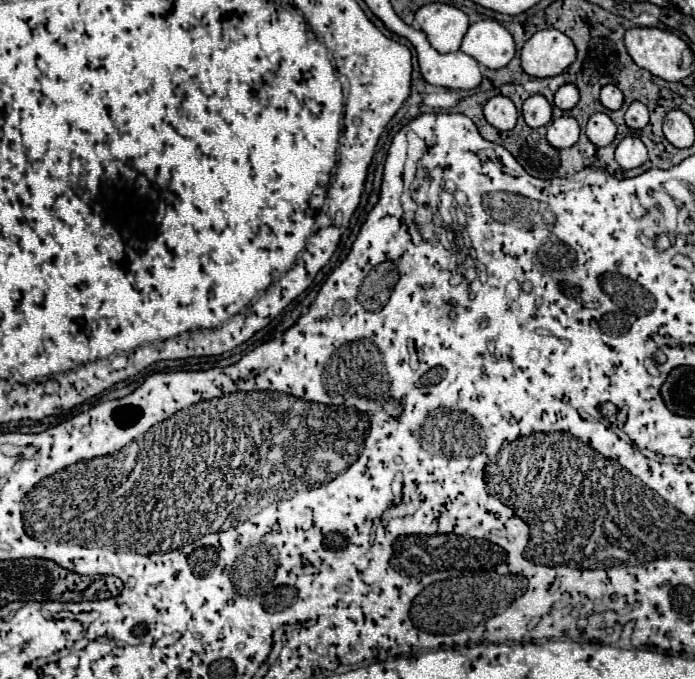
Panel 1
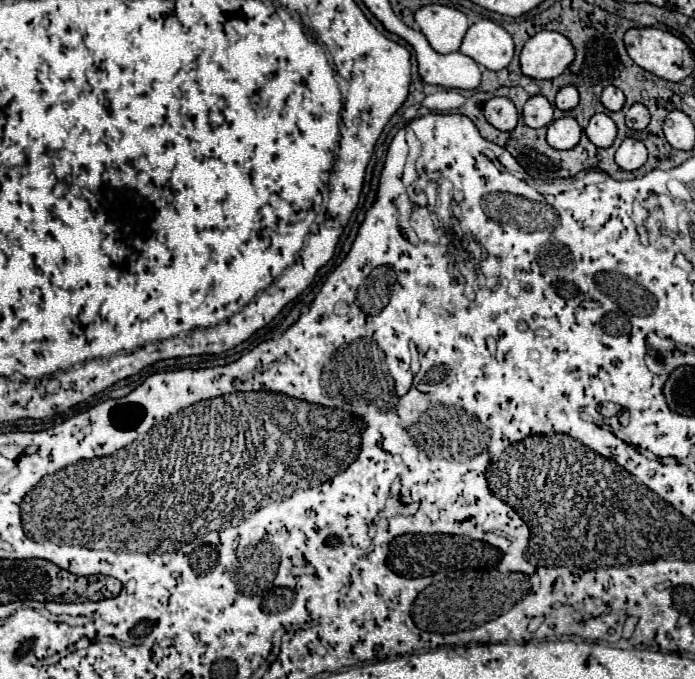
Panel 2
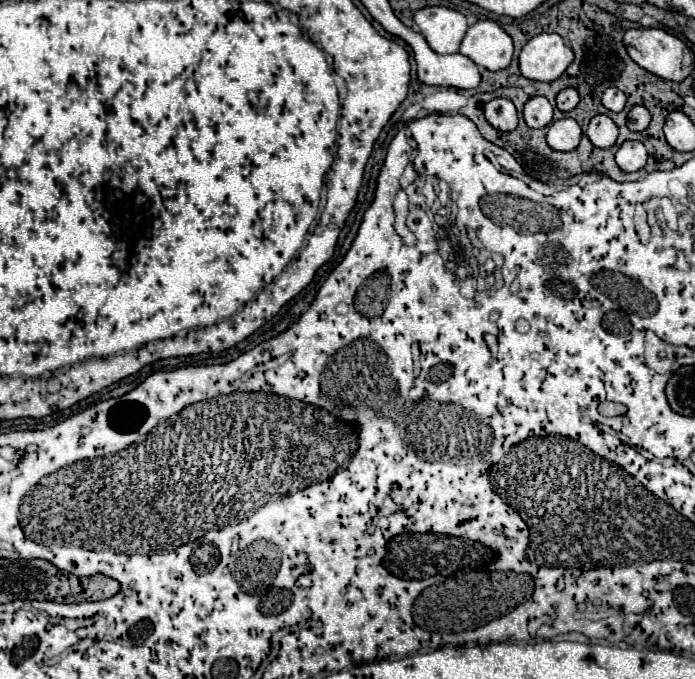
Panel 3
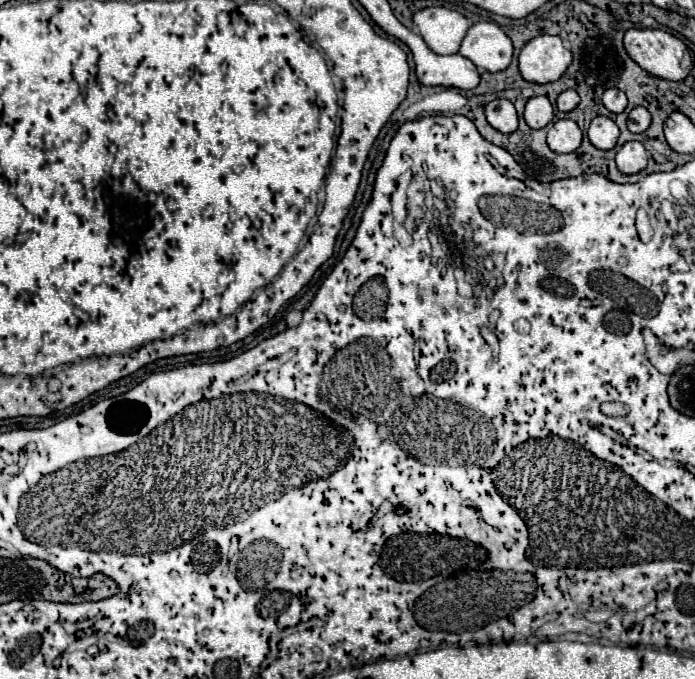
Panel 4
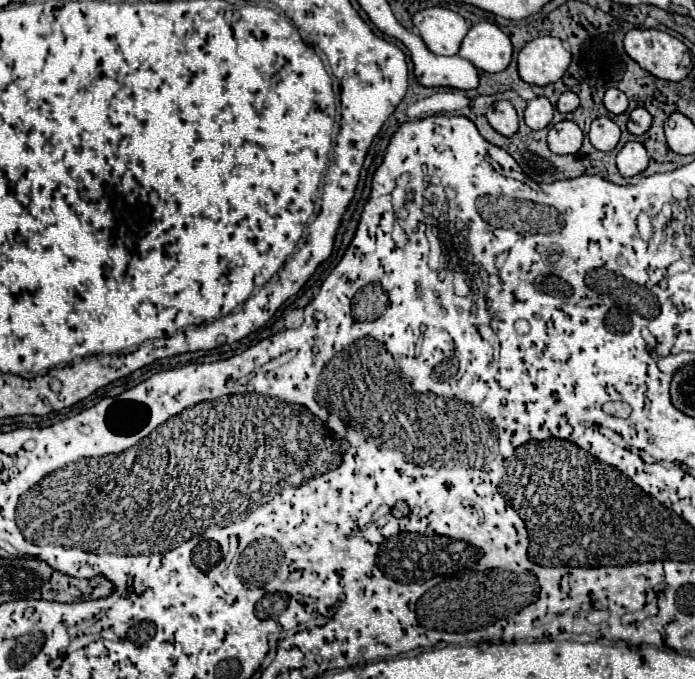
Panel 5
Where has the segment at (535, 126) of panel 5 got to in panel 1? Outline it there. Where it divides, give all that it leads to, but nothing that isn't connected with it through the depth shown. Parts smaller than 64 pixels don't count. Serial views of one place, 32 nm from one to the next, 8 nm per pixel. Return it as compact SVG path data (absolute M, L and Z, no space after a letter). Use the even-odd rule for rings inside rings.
M536 94L524 102L522 116L530 128L540 128L552 120L552 106L544 96Z

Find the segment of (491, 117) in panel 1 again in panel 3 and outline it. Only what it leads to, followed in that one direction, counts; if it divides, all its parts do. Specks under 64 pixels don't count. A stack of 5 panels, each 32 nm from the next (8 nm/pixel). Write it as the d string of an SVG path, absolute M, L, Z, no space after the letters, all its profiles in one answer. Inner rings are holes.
M494 98L484 106L486 120L500 132L512 132L518 126L516 108L508 98Z

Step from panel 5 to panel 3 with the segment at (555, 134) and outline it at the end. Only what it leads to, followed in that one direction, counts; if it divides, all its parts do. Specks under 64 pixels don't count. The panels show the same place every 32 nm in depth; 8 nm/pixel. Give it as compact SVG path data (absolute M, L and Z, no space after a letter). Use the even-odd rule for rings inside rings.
M572 118L556 120L548 126L548 146L558 152L572 152L578 148L582 130Z

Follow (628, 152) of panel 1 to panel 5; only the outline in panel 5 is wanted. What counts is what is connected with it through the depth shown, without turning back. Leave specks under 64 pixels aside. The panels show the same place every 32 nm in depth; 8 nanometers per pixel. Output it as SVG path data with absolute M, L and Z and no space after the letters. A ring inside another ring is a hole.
M628 142L616 156L616 166L618 166L618 172L624 176L624 178L632 178L640 172L646 170L648 166L648 154L646 154L646 148L640 144L640 142Z

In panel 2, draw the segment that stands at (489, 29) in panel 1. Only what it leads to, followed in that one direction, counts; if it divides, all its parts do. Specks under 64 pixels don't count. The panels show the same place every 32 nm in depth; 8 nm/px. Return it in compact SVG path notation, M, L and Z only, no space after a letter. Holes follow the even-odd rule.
M480 20L468 28L460 52L488 70L502 70L514 56L514 42L500 24Z

